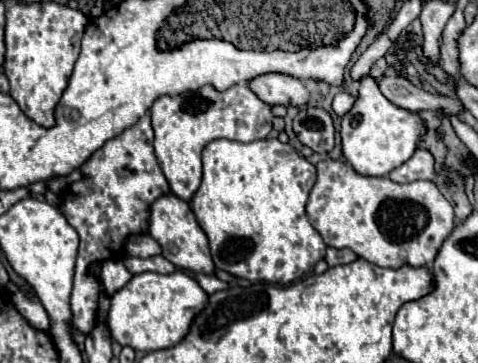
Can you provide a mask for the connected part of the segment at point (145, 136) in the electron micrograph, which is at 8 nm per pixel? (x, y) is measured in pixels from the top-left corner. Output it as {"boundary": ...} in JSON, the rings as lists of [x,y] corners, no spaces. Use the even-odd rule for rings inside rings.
{"boundary":[[[149,116],[139,118],[135,126],[109,140],[81,166],[81,170],[83,180],[71,184],[61,212],[81,238],[75,264],[75,282],[69,300],[71,324],[81,334],[89,334],[95,326],[99,298],[99,282],[89,274],[89,266],[93,262],[101,264],[105,260],[123,260],[123,240],[133,232],[147,230],[147,210],[155,198],[169,192],[169,184],[153,152],[153,128]]]}

